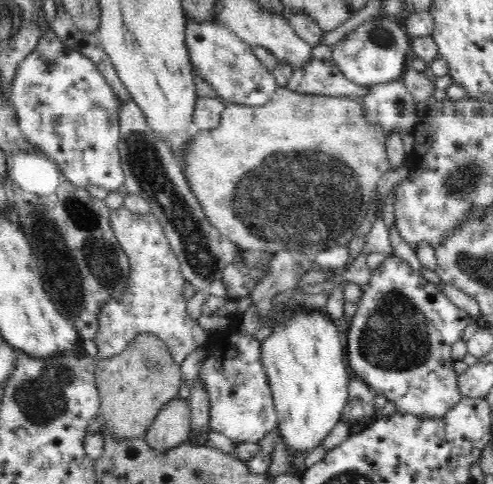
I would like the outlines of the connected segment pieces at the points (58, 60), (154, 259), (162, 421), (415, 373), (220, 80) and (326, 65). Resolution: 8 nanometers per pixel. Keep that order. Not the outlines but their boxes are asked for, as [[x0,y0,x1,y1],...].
[[10,29,124,193],[93,206,208,365],[144,396,191,452],[347,251,472,418],[184,20,279,106],[285,60,370,100]]

